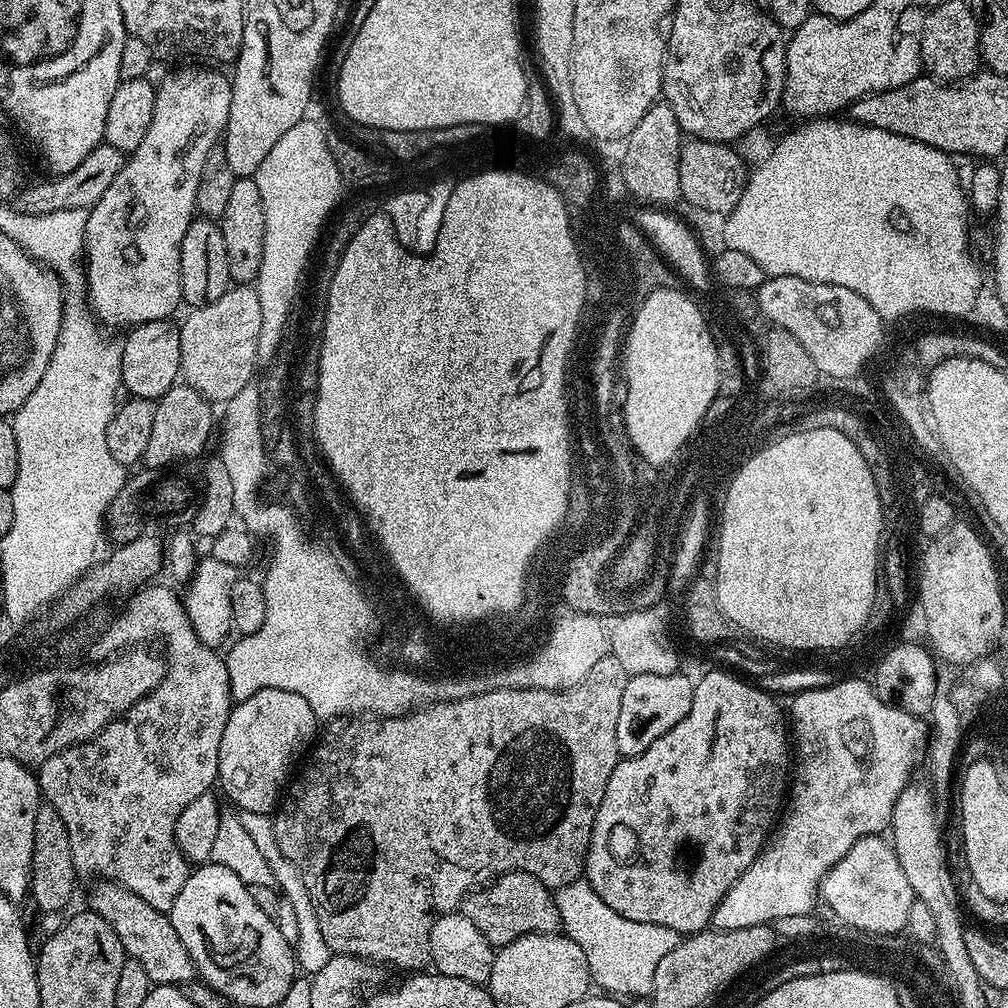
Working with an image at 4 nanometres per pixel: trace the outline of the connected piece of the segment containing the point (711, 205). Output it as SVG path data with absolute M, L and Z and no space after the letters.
M688 138L680 145L678 182L685 205L725 214L732 212L734 206L738 206L744 188L748 185L749 175L749 165L732 144L715 144L709 140Z

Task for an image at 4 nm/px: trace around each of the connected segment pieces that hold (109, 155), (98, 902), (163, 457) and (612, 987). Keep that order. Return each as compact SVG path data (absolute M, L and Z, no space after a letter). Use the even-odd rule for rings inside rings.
M102 142L90 154L86 154L86 158L82 158L82 163L74 166L74 170L61 176L53 175L48 178L52 180L44 180L41 184L32 184L29 188L21 187L10 201L12 208L31 216L54 214L54 210L76 210L78 208L91 210L100 201L102 194L106 194L106 190L110 190L114 178L118 178L125 159L125 153Z
M111 882L101 883L101 888L92 892L91 911L106 918L107 924L118 934L118 942L122 942L125 957L140 963L146 969L146 978L150 978L153 986L157 984L175 984L183 986L193 983L197 979L196 967L186 950L182 946L182 938L174 934L174 926L170 922L168 913L154 910L150 902L138 898L134 890L126 890Z
M177 382L172 385L172 388L170 390L166 390L166 394L162 394L159 398L159 400L155 401L156 409L154 410L154 430L150 434L150 443L146 446L146 454L144 455L142 464L145 469L148 470L168 470L171 468L168 468L171 466L171 464L176 464L179 462L179 460L192 460L195 458L196 455L199 454L200 451L203 450L204 447L208 444L208 439L213 439L214 436L214 428L212 432L212 408L213 405L206 399L201 392L198 390L194 390L191 388L189 384L183 383L183 382Z
M587 879L575 880L555 893L563 933L574 940L588 958L593 983L601 991L622 998L649 997L659 962L680 941L679 933L654 923L632 922L598 897Z

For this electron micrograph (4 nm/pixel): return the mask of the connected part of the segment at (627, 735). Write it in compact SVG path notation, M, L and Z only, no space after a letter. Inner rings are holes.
M677 670L670 674L638 674L629 676L626 690L622 690L622 707L618 709L618 750L621 757L627 758L642 754L653 742L658 742L666 730L674 730L686 714L690 714L690 706L694 698L693 677L683 676L683 671Z

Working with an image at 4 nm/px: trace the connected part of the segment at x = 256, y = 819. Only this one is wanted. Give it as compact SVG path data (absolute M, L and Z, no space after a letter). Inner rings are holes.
M240 812L239 818L243 828L250 834L250 839L258 846L262 858L266 858L266 866L270 866L270 870L276 879L276 888L282 893L283 899L288 900L291 906L294 906L299 927L298 940L294 945L294 951L299 971L304 974L311 974L322 970L322 966L326 966L326 962L330 962L334 953L330 950L330 946L326 946L326 938L322 938L322 926L318 926L318 914L314 914L310 894L306 890L298 870L290 862L290 858L286 858L286 854L282 854L282 850L278 846L273 817L266 812L262 814Z

